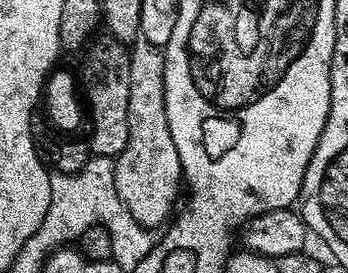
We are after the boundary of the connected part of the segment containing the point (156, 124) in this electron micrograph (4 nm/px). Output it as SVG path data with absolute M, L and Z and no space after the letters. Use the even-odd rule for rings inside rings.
M137 37L131 47L130 136L126 140L126 148L122 148L122 152L114 159L114 188L138 224L157 228L162 222L167 223L173 213L176 192L182 184L182 171L178 148L174 148L174 136L170 136L170 124L166 120L164 52L159 45L156 47L144 37Z

